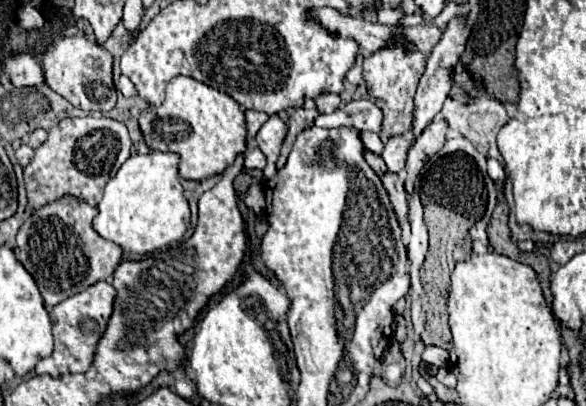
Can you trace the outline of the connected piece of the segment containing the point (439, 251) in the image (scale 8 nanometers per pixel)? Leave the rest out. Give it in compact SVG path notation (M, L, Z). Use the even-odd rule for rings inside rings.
M468 144L464 148L460 146L452 154L440 156L428 168L428 172L422 176L422 180L416 181L416 193L419 192L419 188L420 200L422 200L422 222L427 227L429 249L426 250L427 254L424 254L425 261L422 262L421 272L418 270L418 278L414 276L414 282L412 282L412 288L410 288L410 294L412 294L410 296L411 320L414 320L413 328L422 330L422 324L426 321L426 329L424 328L423 333L420 332L418 338L414 334L414 339L415 341L422 339L426 346L435 345L450 350L453 347L452 334L450 328L448 328L447 312L450 276L456 262L462 262L462 260L470 258L472 238L468 234L468 228L476 220L480 220L484 216L486 206L488 206L488 192L492 190L494 196L496 196L496 190L494 190L494 182L486 174L486 158L482 156L482 160L480 160L478 150L470 148ZM420 284L423 286L420 286ZM422 290L425 290L430 305L430 312L426 312L426 320L424 320L425 315L422 312ZM412 298L414 298L414 302L412 302Z

